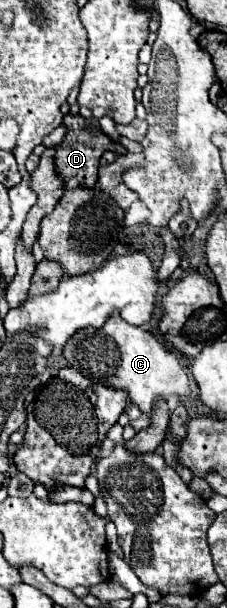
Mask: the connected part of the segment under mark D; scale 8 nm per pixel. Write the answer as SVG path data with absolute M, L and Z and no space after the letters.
M68 114L64 120L64 126L66 126L66 136L64 136L62 144L56 146L56 156L54 156L56 172L62 178L66 188L74 188L74 186L94 188L96 172L98 172L98 160L100 160L102 152L104 150L116 150L116 148L118 148L118 152L126 152L126 150L122 148L122 144L116 144L116 142L112 144L112 140L108 140L108 136L102 134L100 130L86 132L84 130L86 118L82 118L82 116L70 116Z

